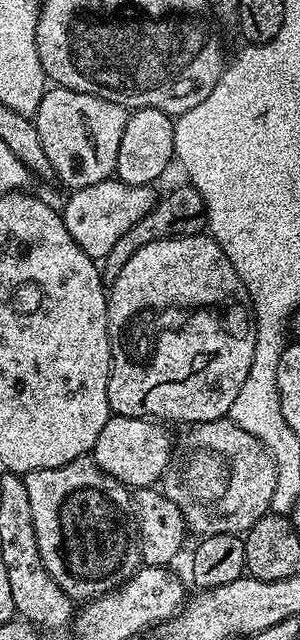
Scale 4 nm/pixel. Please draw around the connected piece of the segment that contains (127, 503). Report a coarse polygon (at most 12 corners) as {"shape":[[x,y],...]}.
{"shape":[[90,457],[23,477],[45,571],[86,603],[141,567]]}

